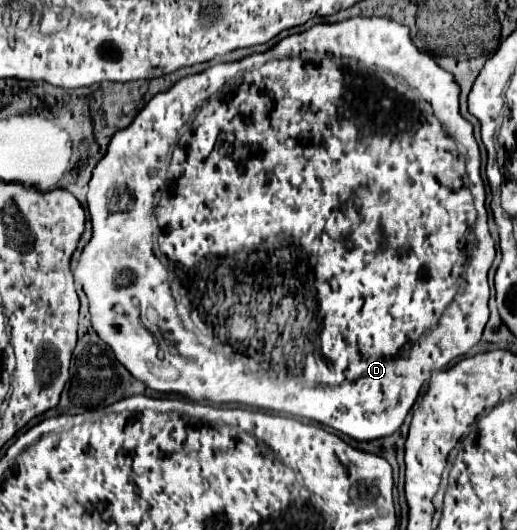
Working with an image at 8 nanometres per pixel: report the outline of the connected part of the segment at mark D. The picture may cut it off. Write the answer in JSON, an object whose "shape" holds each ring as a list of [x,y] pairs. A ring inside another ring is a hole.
{"shape":[[[350,17],[350,19],[346,19],[346,21],[340,21],[340,23],[318,23],[318,25],[314,25],[314,27],[310,27],[310,29],[308,29],[308,31],[304,31],[304,33],[298,33],[298,35],[290,35],[290,37],[286,37],[286,39],[282,39],[282,41],[280,41],[280,43],[278,43],[278,45],[276,45],[276,47],[272,47],[272,49],[270,49],[270,51],[266,51],[266,53],[254,53],[254,55],[248,55],[248,57],[244,57],[244,59],[240,59],[240,61],[232,61],[232,63],[220,63],[220,65],[214,65],[214,67],[210,67],[210,69],[206,69],[206,71],[202,71],[202,73],[196,73],[196,75],[188,75],[188,77],[184,77],[184,79],[180,79],[180,81],[176,81],[176,83],[174,83],[174,85],[172,85],[172,87],[170,87],[170,89],[168,89],[168,91],[164,91],[164,93],[158,93],[158,95],[154,95],[154,97],[152,97],[152,99],[150,99],[150,101],[148,101],[148,103],[146,103],[146,105],[144,105],[144,109],[142,109],[142,111],[138,111],[138,115],[136,115],[136,117],[134,117],[134,121],[132,121],[132,123],[130,123],[130,125],[128,125],[128,127],[124,127],[124,129],[120,129],[120,131],[116,131],[116,133],[114,133],[114,135],[112,135],[112,139],[110,139],[110,145],[108,145],[108,149],[106,149],[106,153],[104,153],[104,157],[102,157],[102,159],[100,159],[100,161],[98,161],[98,163],[96,163],[96,167],[94,167],[94,171],[92,171],[92,179],[90,179],[90,183],[88,183],[88,195],[86,195],[86,199],[88,199],[88,213],[90,213],[90,223],[92,223],[92,237],[90,237],[90,241],[88,241],[88,243],[86,243],[86,245],[84,245],[84,249],[82,249],[82,253],[80,253],[80,259],[78,259],[78,261],[76,261],[76,267],[74,267],[74,277],[76,277],[76,279],[78,279],[78,281],[80,281],[80,283],[82,283],[82,289],[84,289],[84,293],[86,293],[86,297],[88,297],[88,303],[90,303],[90,323],[92,323],[92,327],[94,327],[94,331],[96,331],[96,333],[98,333],[98,335],[100,335],[100,339],[102,339],[102,341],[104,341],[104,343],[108,343],[108,345],[110,345],[110,347],[112,347],[112,351],[114,351],[114,355],[116,355],[116,359],[118,359],[118,361],[120,361],[120,363],[122,363],[122,365],[124,365],[124,367],[126,367],[126,369],[128,369],[128,371],[130,371],[130,373],[132,373],[132,377],[134,377],[134,379],[138,379],[138,381],[142,381],[142,383],[144,383],[144,385],[148,385],[148,387],[150,387],[150,389],[156,389],[156,391],[162,391],[162,393],[178,393],[178,395],[184,395],[184,397],[188,397],[188,399],[192,399],[192,401],[206,401],[206,402],[209,402],[209,403],[211,403],[211,404],[213,404],[213,405],[223,405],[223,404],[226,404],[226,403],[238,403],[238,404],[240,404],[240,405],[241,405],[241,406],[245,406],[245,405],[248,405],[248,407],[254,407],[254,409],[266,409],[266,411],[276,411],[276,413],[288,413],[288,415],[294,415],[294,417],[304,417],[304,419],[312,419],[312,421],[318,421],[318,423],[322,423],[322,425],[326,425],[326,427],[332,427],[332,429],[336,429],[336,431],[340,431],[340,433],[344,433],[344,435],[348,435],[348,437],[352,437],[352,439],[356,439],[356,441],[372,441],[372,439],[380,439],[380,437],[388,437],[388,435],[392,435],[392,433],[394,433],[394,431],[398,431],[398,427],[400,427],[400,425],[402,425],[402,421],[404,421],[404,417],[406,417],[406,415],[408,415],[408,411],[410,411],[410,407],[412,407],[412,405],[414,405],[414,401],[416,401],[416,397],[418,397],[418,391],[420,391],[420,387],[422,387],[422,385],[424,385],[424,383],[426,383],[426,381],[428,381],[428,379],[430,379],[430,375],[432,375],[432,371],[436,371],[436,369],[444,369],[444,367],[446,367],[446,365],[448,365],[448,363],[450,363],[450,361],[452,361],[452,359],[456,359],[456,357],[462,357],[462,355],[466,355],[466,353],[468,353],[468,351],[470,351],[470,349],[472,349],[472,347],[474,347],[474,345],[476,345],[476,343],[478,343],[478,341],[480,341],[480,337],[482,337],[482,329],[484,329],[484,325],[486,325],[486,321],[488,321],[488,320],[489,320],[489,317],[490,317],[490,309],[489,309],[489,299],[490,299],[490,286],[489,286],[489,283],[488,283],[488,272],[489,272],[489,270],[490,270],[490,265],[492,265],[492,259],[494,259],[494,255],[496,255],[496,247],[494,247],[494,245],[496,245],[496,243],[494,243],[494,239],[492,239],[492,235],[490,235],[490,229],[488,229],[488,211],[486,211],[486,207],[484,207],[484,201],[486,201],[486,187],[484,187],[484,181],[482,181],[482,177],[480,177],[480,150],[479,150],[479,146],[478,146],[478,143],[476,143],[476,139],[475,139],[475,137],[474,137],[474,129],[473,129],[473,126],[472,126],[472,123],[470,123],[470,121],[467,121],[467,120],[466,120],[466,119],[464,119],[464,117],[462,117],[462,115],[461,115],[461,114],[460,114],[460,109],[459,109],[459,97],[460,97],[460,85],[458,85],[458,81],[456,81],[456,79],[454,79],[454,75],[452,75],[452,73],[450,73],[450,71],[446,71],[446,69],[442,69],[442,67],[440,67],[440,65],[438,65],[438,63],[436,63],[436,61],[434,61],[434,57],[432,57],[432,55],[428,55],[428,53],[424,53],[424,51],[420,51],[420,49],[418,49],[418,47],[416,47],[416,45],[414,45],[414,41],[412,41],[412,37],[410,37],[410,29],[408,29],[408,27],[406,27],[406,25],[404,25],[404,23],[398,23],[398,21],[392,21],[392,19],[390,19],[390,17]],[[178,131],[180,131],[180,149],[172,149],[172,153],[170,153],[170,147],[172,147],[172,143],[174,143],[174,141],[176,141],[176,139],[178,139]],[[468,177],[470,177],[470,183],[472,183],[472,197],[474,197],[474,205],[476,205],[476,209],[474,209],[474,207],[472,207],[472,197],[470,197],[470,193],[468,193],[468,191],[466,191],[466,189],[468,189]],[[456,193],[462,193],[462,197],[460,197],[460,199],[452,199],[452,197],[454,197],[454,195],[456,195]],[[172,275],[176,275],[176,281],[178,281],[178,289],[176,289],[176,287],[174,287],[174,291],[178,291],[178,299],[182,299],[182,303],[184,303],[184,307],[186,307],[186,309],[188,309],[188,313],[190,313],[190,321],[192,321],[192,323],[194,323],[194,327],[190,327],[190,329],[184,329],[184,325],[182,325],[182,321],[180,321],[180,317],[178,317],[178,307],[176,307],[176,299],[174,299],[174,293],[172,293]],[[140,307],[152,307],[152,309],[154,309],[154,311],[156,311],[156,313],[158,313],[158,329],[160,329],[160,331],[162,331],[162,333],[164,333],[164,337],[162,337],[162,341],[160,341],[160,343],[162,343],[162,345],[160,345],[160,343],[158,343],[158,341],[156,341],[156,339],[154,339],[154,335],[152,335],[152,333],[150,333],[150,331],[148,331],[148,329],[146,329],[146,327],[144,327],[144,323],[142,323],[142,319],[140,319]]]}

